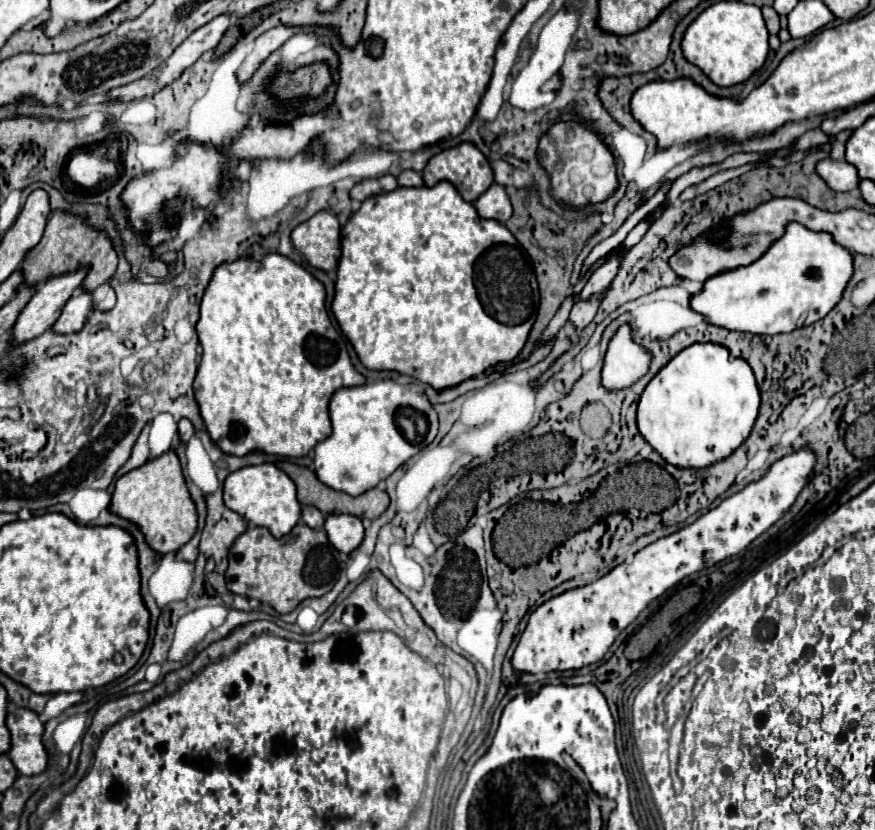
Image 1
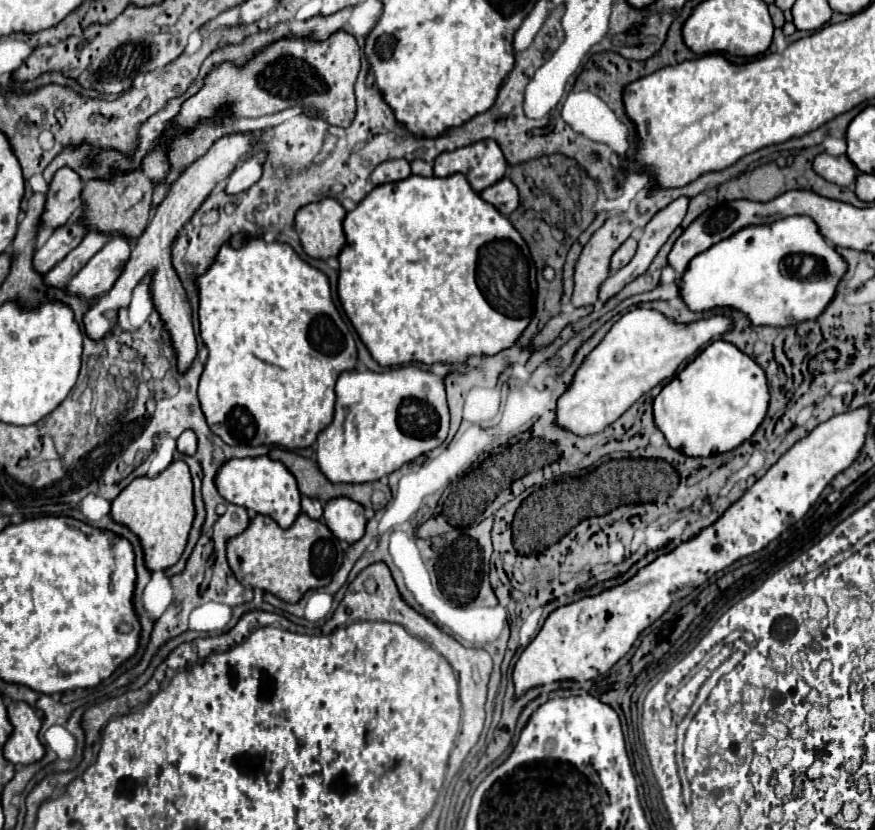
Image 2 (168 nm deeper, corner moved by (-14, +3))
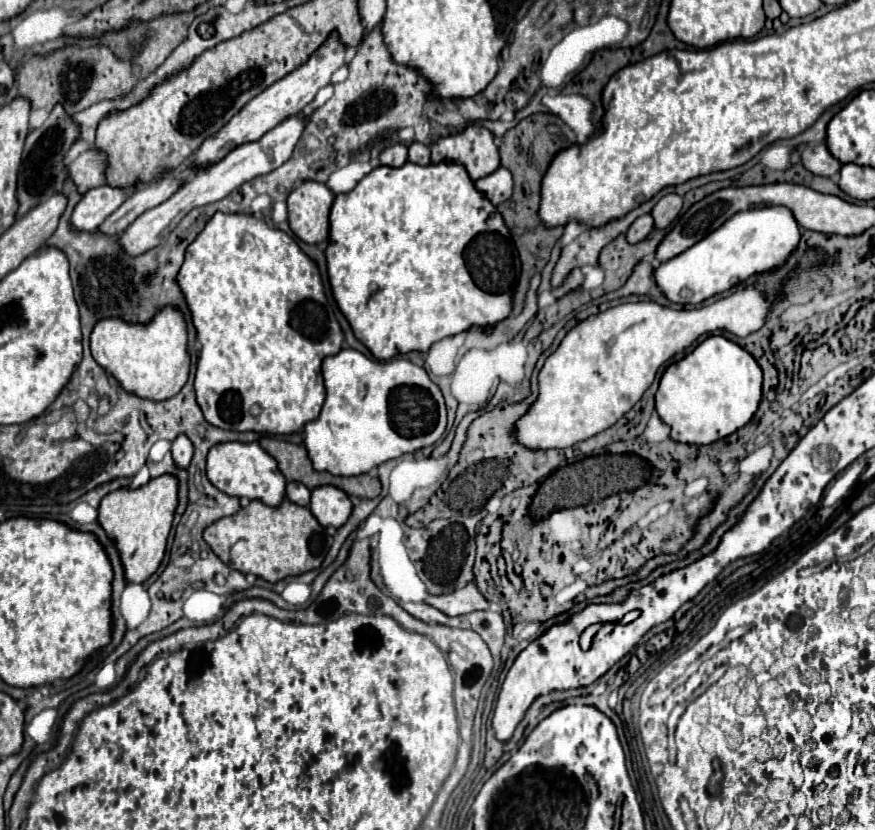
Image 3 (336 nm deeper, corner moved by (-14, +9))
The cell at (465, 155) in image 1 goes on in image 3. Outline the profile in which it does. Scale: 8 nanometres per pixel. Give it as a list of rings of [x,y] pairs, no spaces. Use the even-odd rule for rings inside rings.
[[[468,124],[464,130],[444,136],[438,142],[434,142],[432,144],[432,162],[436,164],[436,162],[444,162],[444,160],[462,164],[468,170],[472,180],[488,176],[500,166],[500,156],[498,156],[498,146],[494,144],[494,136],[490,130],[486,130],[480,124]]]

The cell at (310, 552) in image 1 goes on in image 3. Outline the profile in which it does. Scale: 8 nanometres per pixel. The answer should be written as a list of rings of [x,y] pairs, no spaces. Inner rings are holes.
[[[250,500],[250,504],[240,508],[236,514],[206,526],[204,540],[224,564],[242,574],[252,572],[268,582],[278,582],[286,576],[320,568],[328,550],[328,534],[312,516],[310,508],[298,506],[290,500],[282,500],[276,508],[260,500]]]

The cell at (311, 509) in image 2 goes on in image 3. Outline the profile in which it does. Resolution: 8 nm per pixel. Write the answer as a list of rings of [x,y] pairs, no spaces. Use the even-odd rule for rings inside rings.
[[[288,482],[286,484],[286,498],[294,504],[300,504],[300,506],[308,506],[310,502],[310,490],[304,486],[304,484],[298,484],[298,482]]]

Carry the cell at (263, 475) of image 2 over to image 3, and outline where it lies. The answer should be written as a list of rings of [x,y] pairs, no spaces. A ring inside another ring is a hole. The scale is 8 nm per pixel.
[[[224,442],[212,446],[206,458],[206,476],[224,494],[236,498],[246,496],[250,500],[258,498],[270,506],[278,506],[286,494],[286,478],[282,476],[282,472],[278,472],[274,458],[266,450],[262,450],[258,442]]]

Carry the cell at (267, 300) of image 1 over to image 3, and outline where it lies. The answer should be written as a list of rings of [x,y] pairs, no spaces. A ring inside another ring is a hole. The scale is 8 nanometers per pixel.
[[[216,212],[204,226],[204,230],[194,238],[194,242],[190,242],[190,246],[186,248],[184,254],[184,264],[178,270],[176,282],[182,290],[184,302],[190,310],[190,318],[192,324],[196,328],[196,338],[200,342],[200,358],[198,358],[198,368],[196,368],[196,378],[194,378],[194,390],[198,396],[198,404],[204,412],[204,418],[216,426],[216,428],[224,428],[224,430],[238,430],[238,432],[246,432],[246,430],[254,430],[254,432],[262,432],[262,434],[292,434],[304,428],[306,422],[314,420],[324,404],[324,384],[322,384],[322,360],[326,356],[332,356],[334,352],[342,350],[342,342],[344,342],[344,334],[336,322],[334,312],[328,308],[328,300],[324,294],[324,286],[320,280],[320,272],[318,266],[300,250],[300,246],[294,242],[294,238],[290,238],[286,232],[272,228],[266,224],[264,218],[256,218],[252,214],[224,214],[224,212]],[[250,406],[262,406],[262,414],[260,416],[252,416],[248,410]]]

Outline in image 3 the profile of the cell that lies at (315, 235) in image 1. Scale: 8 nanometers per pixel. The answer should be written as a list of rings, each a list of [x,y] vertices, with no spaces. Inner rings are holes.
[[[304,180],[298,184],[286,204],[288,204],[288,224],[292,232],[308,242],[318,244],[328,238],[328,214],[334,202],[334,192],[314,180]]]

